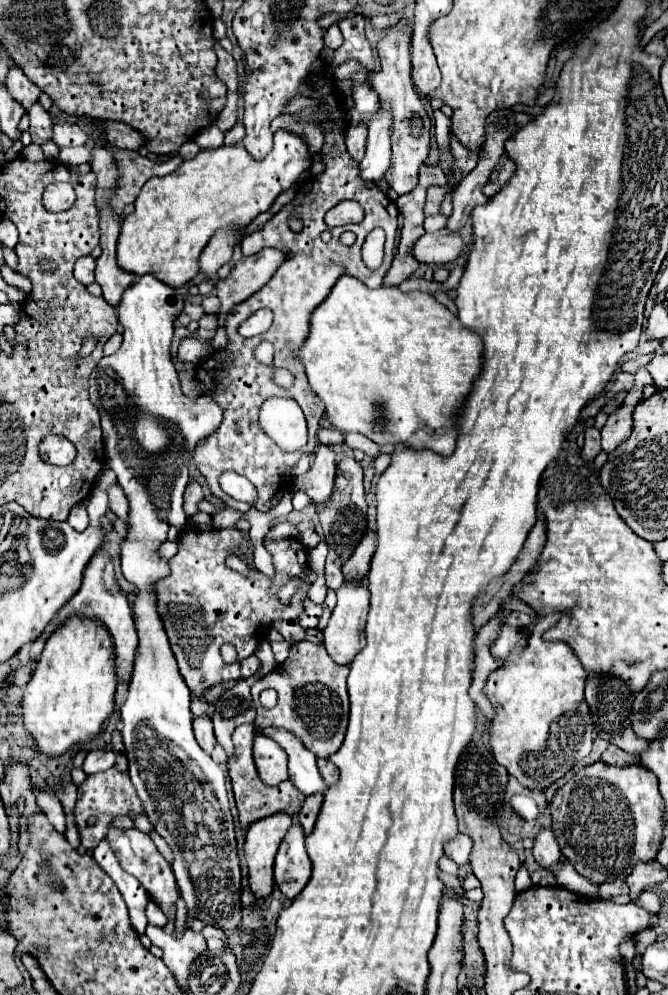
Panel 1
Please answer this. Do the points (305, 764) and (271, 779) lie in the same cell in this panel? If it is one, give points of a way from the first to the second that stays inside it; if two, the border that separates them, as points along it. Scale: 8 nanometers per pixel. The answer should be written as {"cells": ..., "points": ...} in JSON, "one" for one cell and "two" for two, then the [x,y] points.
{"cells":"two","points":[[256,734],[265,737],[270,737],[287,754],[289,768],[288,780]]}

